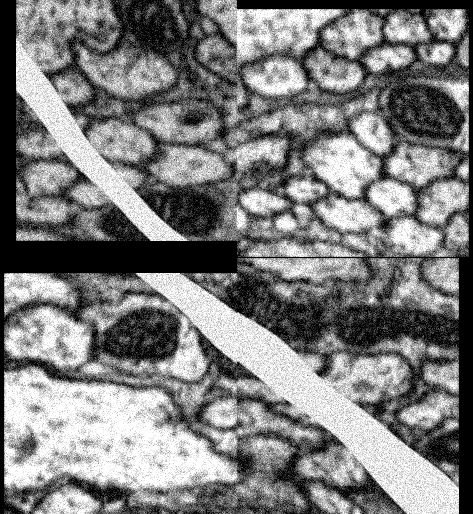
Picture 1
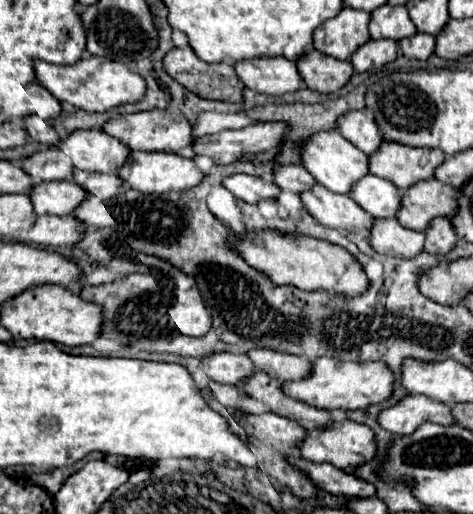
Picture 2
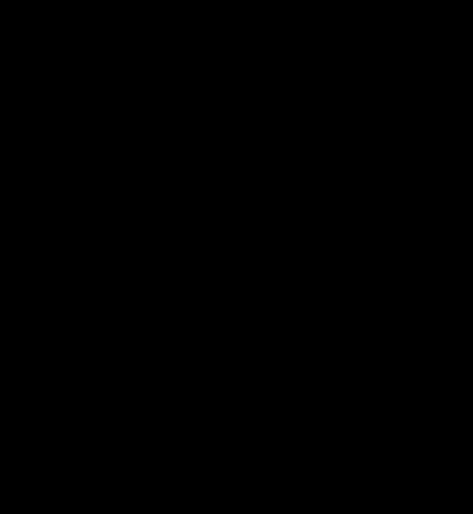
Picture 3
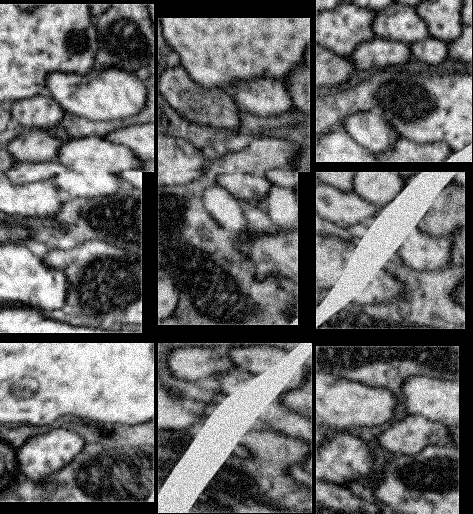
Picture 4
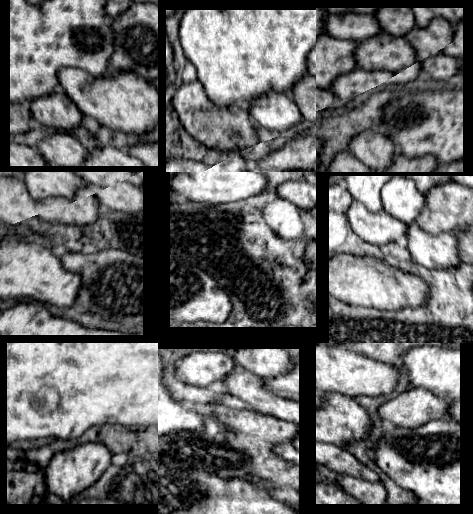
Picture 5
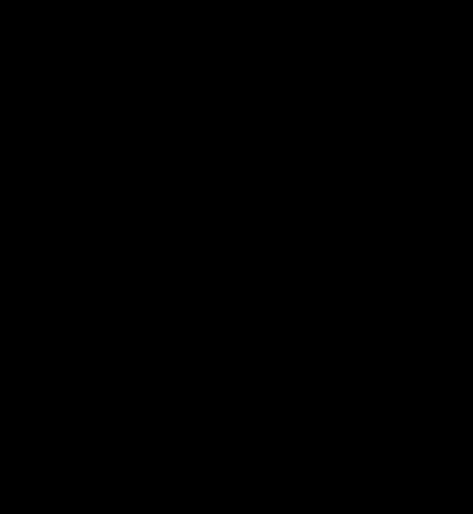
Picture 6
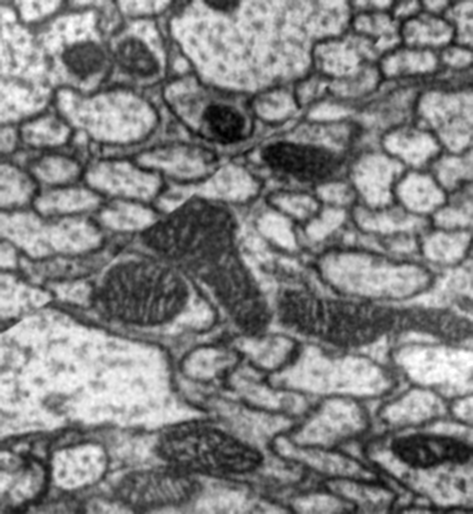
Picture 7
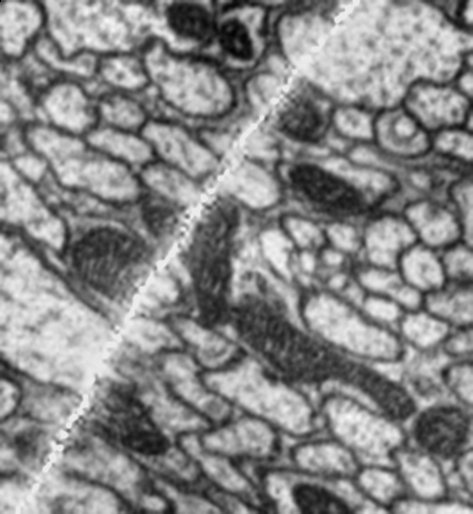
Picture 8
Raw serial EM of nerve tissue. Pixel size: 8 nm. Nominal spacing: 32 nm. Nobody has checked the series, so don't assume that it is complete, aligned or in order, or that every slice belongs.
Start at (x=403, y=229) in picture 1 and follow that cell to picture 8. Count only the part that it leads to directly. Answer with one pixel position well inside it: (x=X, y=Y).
(x=424, y=330)

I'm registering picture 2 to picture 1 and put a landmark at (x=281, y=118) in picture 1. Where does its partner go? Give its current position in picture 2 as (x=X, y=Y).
(x=270, y=110)

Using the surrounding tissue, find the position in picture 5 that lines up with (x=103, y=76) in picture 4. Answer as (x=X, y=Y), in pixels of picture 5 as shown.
(x=116, y=79)

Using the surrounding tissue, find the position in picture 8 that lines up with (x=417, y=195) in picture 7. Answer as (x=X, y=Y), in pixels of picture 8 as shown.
(x=415, y=267)

